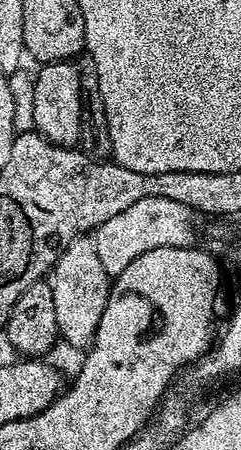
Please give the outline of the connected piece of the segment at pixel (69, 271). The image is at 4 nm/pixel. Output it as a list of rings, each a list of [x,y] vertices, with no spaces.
[[[90,235],[79,236],[69,242],[67,249],[61,253],[49,276],[49,283],[53,290],[53,310],[57,310],[57,326],[62,343],[72,344],[75,348],[86,349],[95,341],[95,331],[101,322],[101,314],[105,314],[107,299],[111,293],[112,281],[107,280],[108,265],[101,258],[97,258],[95,241]]]

